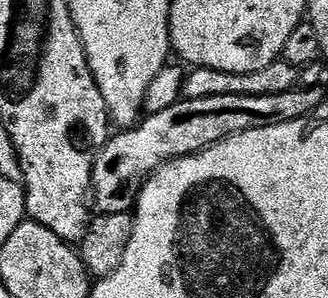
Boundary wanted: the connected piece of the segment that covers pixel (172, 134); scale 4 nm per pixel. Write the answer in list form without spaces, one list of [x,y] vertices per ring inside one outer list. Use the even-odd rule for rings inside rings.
[[[206,96],[202,100],[184,98],[173,106],[164,106],[157,114],[143,119],[139,124],[121,129],[120,134],[113,133],[96,156],[92,169],[92,189],[90,202],[96,214],[127,214],[136,205],[140,190],[145,181],[160,166],[175,158],[185,158],[191,154],[199,154],[201,150],[213,146],[215,142],[223,142],[231,134],[241,130],[250,130],[258,126],[276,124],[276,114],[280,114],[281,106],[276,106],[274,96]]]

